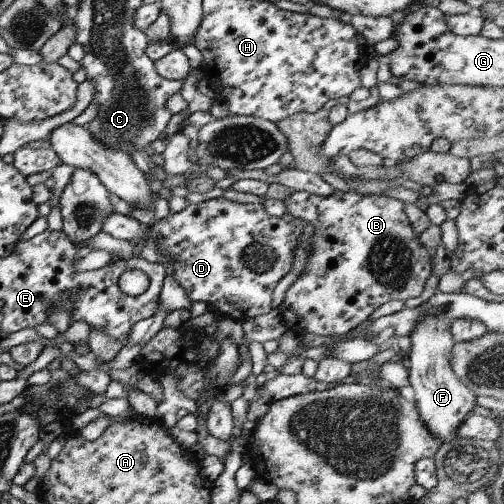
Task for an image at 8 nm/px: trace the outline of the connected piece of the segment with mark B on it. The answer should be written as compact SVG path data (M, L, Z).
M333 190L327 197L321 197L315 194L309 194L309 192L295 192L292 191L285 200L283 200L283 206L285 206L286 215L292 216L295 219L302 220L303 224L309 224L313 226L313 235L311 236L311 244L307 248L307 262L303 266L303 270L295 281L287 290L285 290L285 296L283 301L276 308L278 314L281 316L281 321L287 329L288 333L294 335L304 335L306 332L309 334L315 334L317 336L331 336L339 337L347 334L351 330L354 330L363 321L372 314L372 312L379 308L382 304L390 300L400 300L408 297L418 297L425 285L425 280L430 276L430 263L431 258L425 249L425 246L421 245L417 236L413 233L411 226L407 220L407 216L403 213L403 203L393 198L387 198L387 196L376 195L360 195L354 191L340 192L339 190Z

